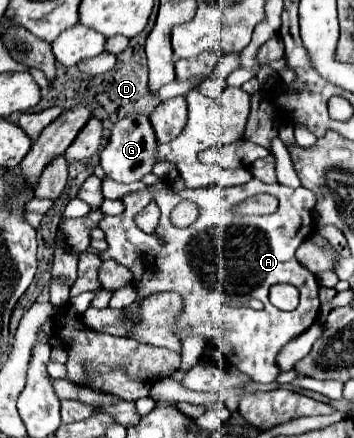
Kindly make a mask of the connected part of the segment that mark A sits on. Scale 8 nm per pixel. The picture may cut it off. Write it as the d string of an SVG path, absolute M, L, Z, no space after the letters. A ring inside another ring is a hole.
M252 179L244 185L236 185L236 187L222 187L222 185L210 185L210 187L200 187L200 189L182 189L178 193L172 193L168 189L166 181L148 185L142 191L130 193L126 197L122 197L122 203L126 205L126 211L118 217L110 217L104 215L102 221L98 223L98 227L106 233L106 241L108 241L108 251L100 253L100 259L112 259L120 265L124 265L126 269L132 271L132 285L136 287L138 295L136 301L124 311L124 319L120 321L120 325L112 325L106 329L100 329L100 333L108 333L108 335L118 335L118 337L130 337L130 331L140 323L140 301L146 299L148 295L160 293L160 291L172 291L178 293L182 297L182 309L176 317L176 335L180 341L184 341L188 335L198 335L206 341L206 347L202 351L202 355L206 359L214 357L214 349L216 351L226 351L226 361L222 359L222 363L226 365L234 365L236 369L240 369L242 373L246 373L252 381L258 383L272 383L276 379L276 375L280 373L278 365L276 365L276 355L278 351L294 337L298 337L300 333L304 333L318 317L318 281L316 275L310 273L304 265L300 265L294 257L296 249L300 243L304 243L312 233L314 233L314 205L316 205L316 195L312 195L312 191L298 187L286 187L280 183L274 185L266 185L258 179ZM256 195L274 195L278 199L278 209L272 215L238 215L234 213L234 209L246 201L248 197L256 197ZM182 199L192 199L200 213L198 219L184 229L178 229L170 223L170 211L178 205L178 201ZM148 203L156 203L162 211L160 215L160 223L154 235L146 235L144 231L140 231L134 223L134 217L148 205ZM166 237L166 245L160 245L160 239ZM276 283L290 283L300 291L300 305L294 311L278 311L274 305L270 305L268 301L268 289ZM250 301L260 301L262 309L254 309L250 305Z

